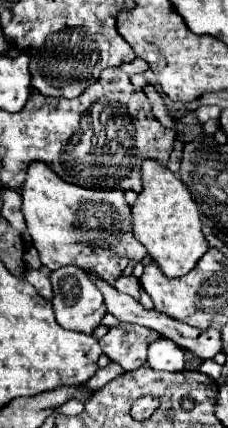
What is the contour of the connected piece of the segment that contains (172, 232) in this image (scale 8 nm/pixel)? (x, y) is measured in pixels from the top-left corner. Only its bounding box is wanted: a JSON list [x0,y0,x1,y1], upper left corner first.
[131,159,209,279]

